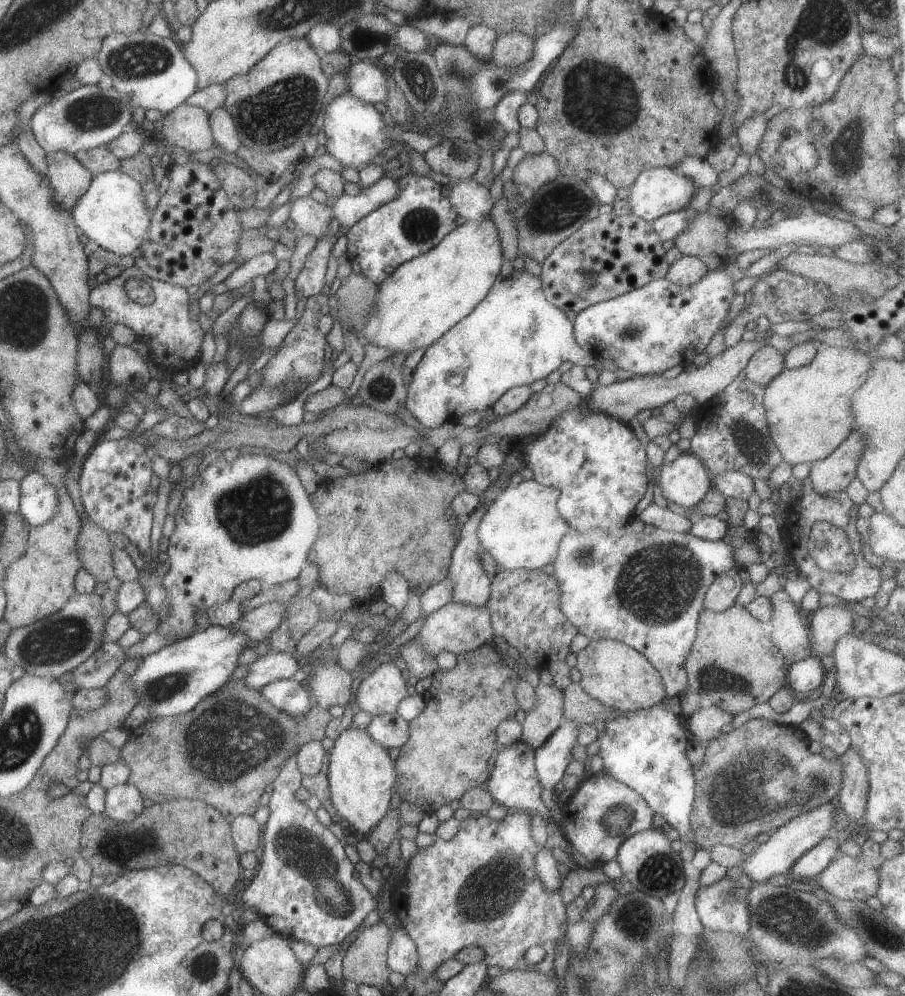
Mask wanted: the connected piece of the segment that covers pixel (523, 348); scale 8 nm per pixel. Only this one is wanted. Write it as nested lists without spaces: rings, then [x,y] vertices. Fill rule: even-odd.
[[[524,268],[522,270],[514,270],[511,272],[511,277],[502,277],[500,274],[495,278],[489,292],[485,295],[485,298],[473,307],[473,310],[456,322],[445,334],[441,335],[441,338],[438,338],[433,344],[430,344],[425,348],[425,351],[420,358],[419,362],[412,370],[412,378],[408,386],[406,386],[406,401],[404,408],[410,413],[413,413],[416,417],[416,420],[422,427],[425,428],[435,428],[441,423],[447,420],[451,415],[460,416],[462,414],[469,414],[469,412],[481,412],[485,409],[491,409],[493,403],[506,391],[513,387],[519,386],[529,386],[533,384],[535,380],[544,378],[552,370],[557,369],[561,362],[569,360],[573,365],[578,365],[581,367],[585,366],[597,366],[595,356],[585,352],[578,344],[575,342],[573,334],[573,323],[567,319],[565,312],[561,309],[558,309],[553,304],[547,302],[542,290],[542,284],[539,276],[533,276],[528,273]]]

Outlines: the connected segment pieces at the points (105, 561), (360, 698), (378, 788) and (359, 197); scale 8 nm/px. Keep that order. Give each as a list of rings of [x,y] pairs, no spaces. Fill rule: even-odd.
[[[87,516],[80,519],[80,530],[76,538],[76,553],[82,567],[96,582],[107,582],[114,576],[108,532],[93,524]]]
[[[393,660],[381,663],[366,678],[355,683],[355,702],[359,710],[372,717],[395,713],[397,705],[407,696],[405,680]]]
[[[347,726],[329,749],[327,771],[329,798],[341,818],[351,826],[352,833],[361,837],[385,816],[389,809],[389,798],[395,788],[396,766],[389,758],[387,748],[373,742],[365,728]]]
[[[383,176],[369,187],[361,188],[356,196],[343,193],[336,198],[332,210],[333,218],[341,226],[339,234],[342,234],[342,230],[351,228],[359,218],[363,218],[378,206],[391,202],[397,196],[397,180],[399,178]]]

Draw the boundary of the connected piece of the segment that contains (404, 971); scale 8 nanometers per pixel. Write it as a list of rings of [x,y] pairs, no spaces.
[[[401,925],[390,932],[391,938],[389,938],[387,956],[385,956],[387,966],[389,970],[399,972],[402,976],[409,976],[417,968],[415,943]]]

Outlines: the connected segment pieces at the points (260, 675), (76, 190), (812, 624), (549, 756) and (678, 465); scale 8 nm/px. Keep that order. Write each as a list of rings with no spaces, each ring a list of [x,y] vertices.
[[[270,651],[247,665],[247,674],[242,678],[247,688],[259,690],[263,685],[277,679],[297,678],[300,668],[296,656]]]
[[[66,152],[46,153],[46,162],[45,180],[53,192],[51,200],[61,206],[61,210],[71,212],[77,198],[89,188],[92,174],[75,156]]]
[[[826,605],[810,613],[807,625],[811,653],[819,658],[832,656],[835,642],[853,632],[853,611],[846,606]]]
[[[562,718],[551,736],[534,749],[535,774],[541,790],[554,788],[564,775],[563,770],[569,764],[571,749],[577,744],[577,722]]]
[[[691,452],[681,453],[673,462],[662,464],[657,484],[666,502],[690,508],[711,487],[711,475]]]

